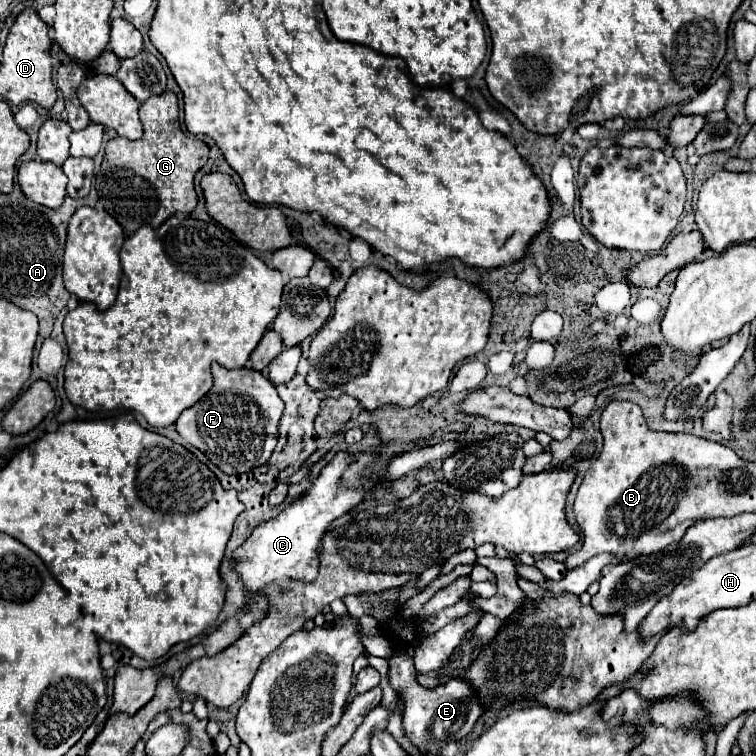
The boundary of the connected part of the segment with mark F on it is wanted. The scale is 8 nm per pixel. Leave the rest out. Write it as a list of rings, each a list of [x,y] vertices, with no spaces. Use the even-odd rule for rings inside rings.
[[[213,363],[213,387],[177,419],[179,435],[203,451],[223,473],[239,475],[265,465],[277,445],[277,425],[283,415],[283,401],[267,377],[255,369],[225,369]]]

